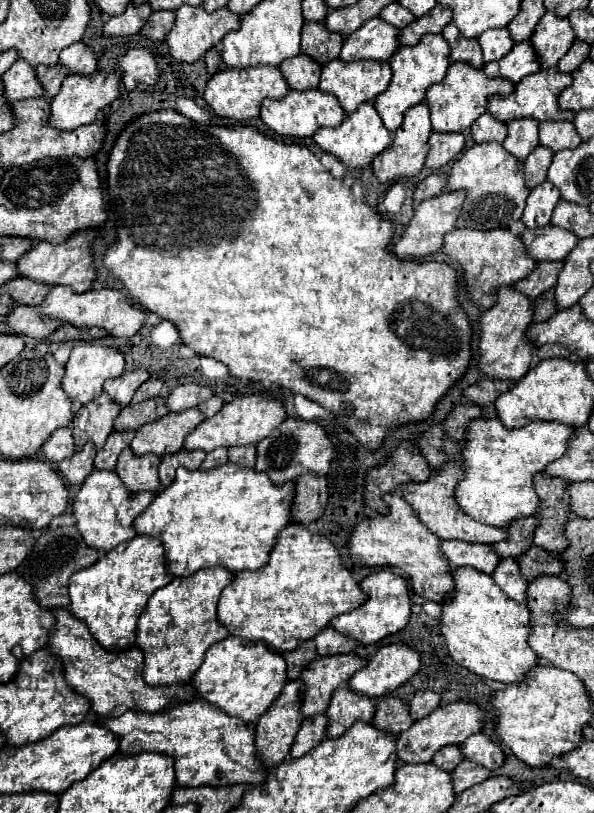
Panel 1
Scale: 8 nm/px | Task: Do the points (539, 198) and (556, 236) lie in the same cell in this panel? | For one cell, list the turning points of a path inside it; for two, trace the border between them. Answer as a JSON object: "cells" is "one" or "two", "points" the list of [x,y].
{"cells":"two","points":[[526,228],[547,228],[547,226],[550,226],[551,224]]}

